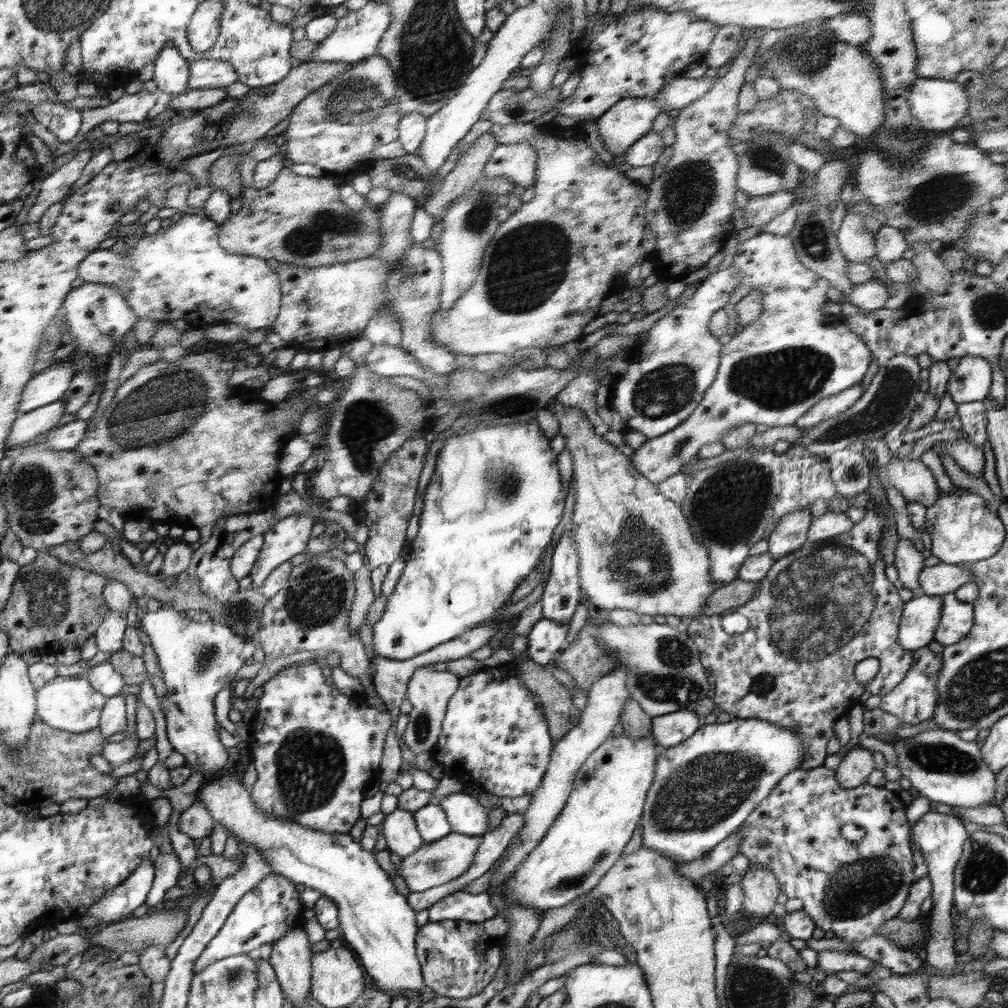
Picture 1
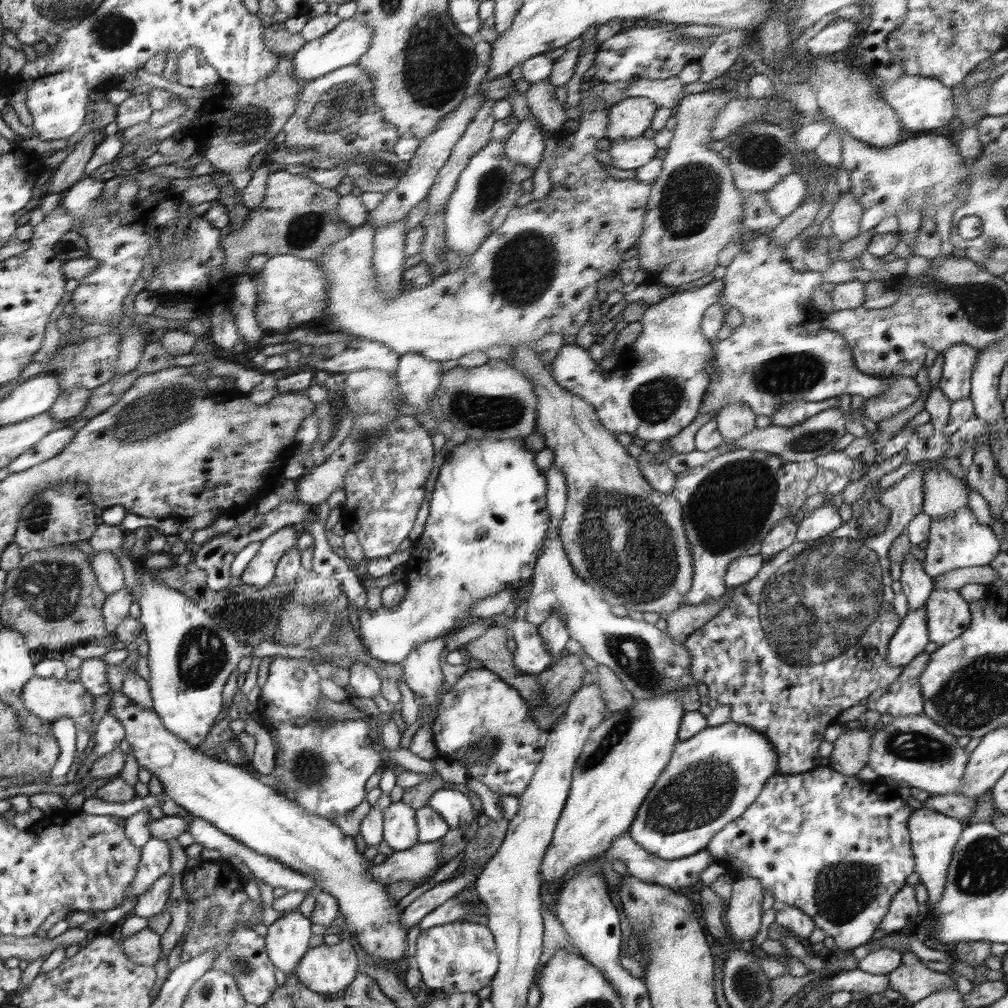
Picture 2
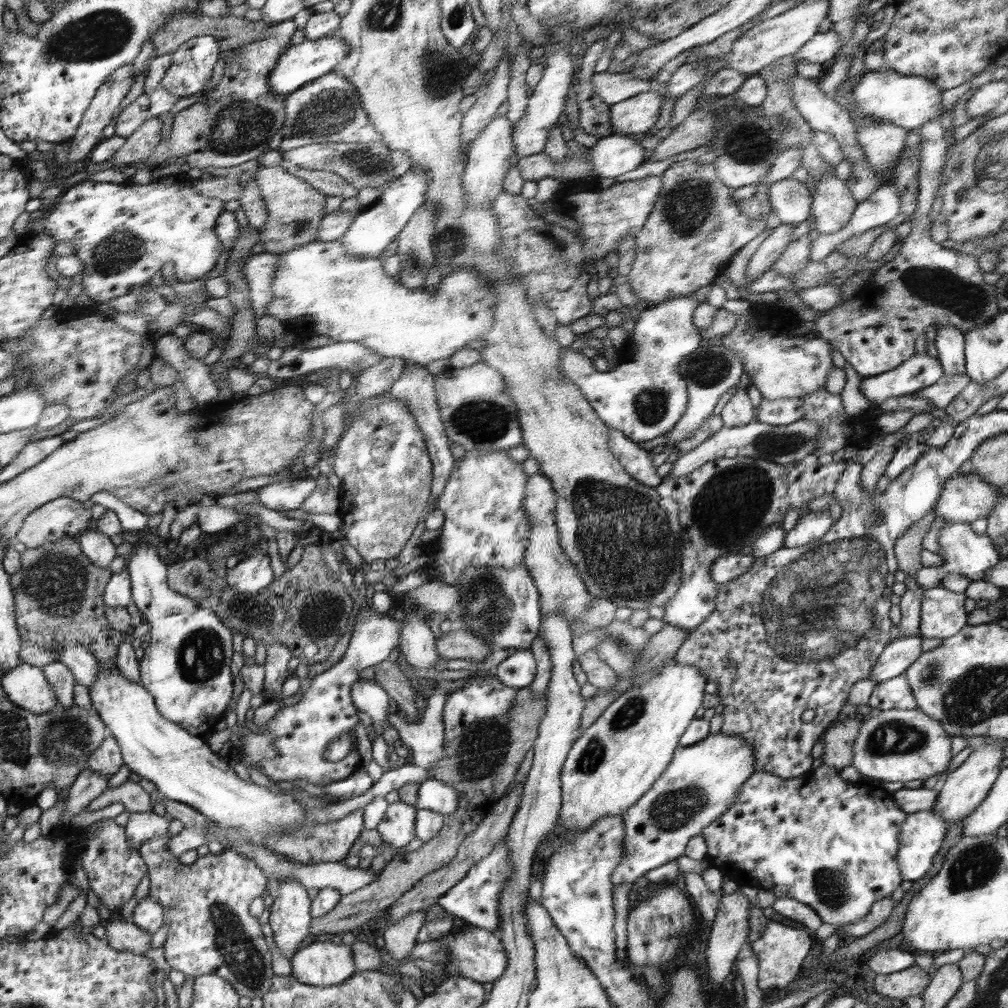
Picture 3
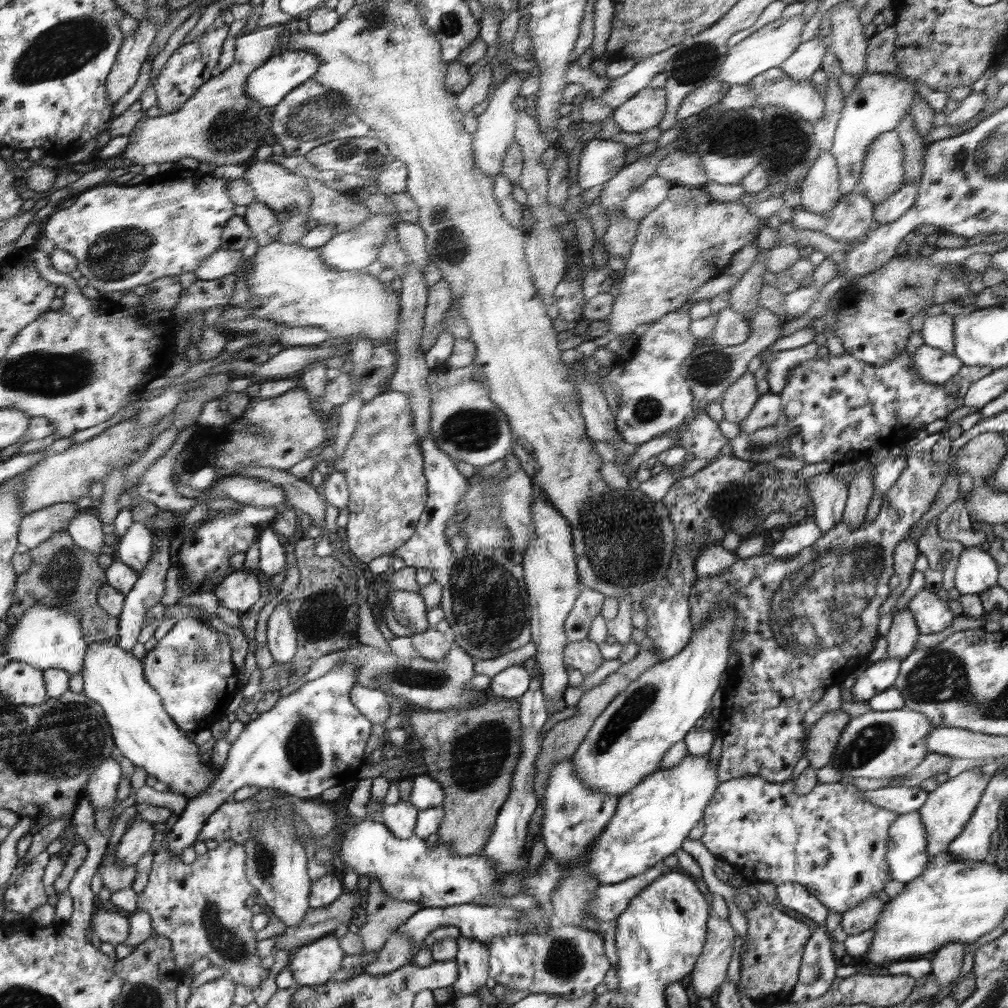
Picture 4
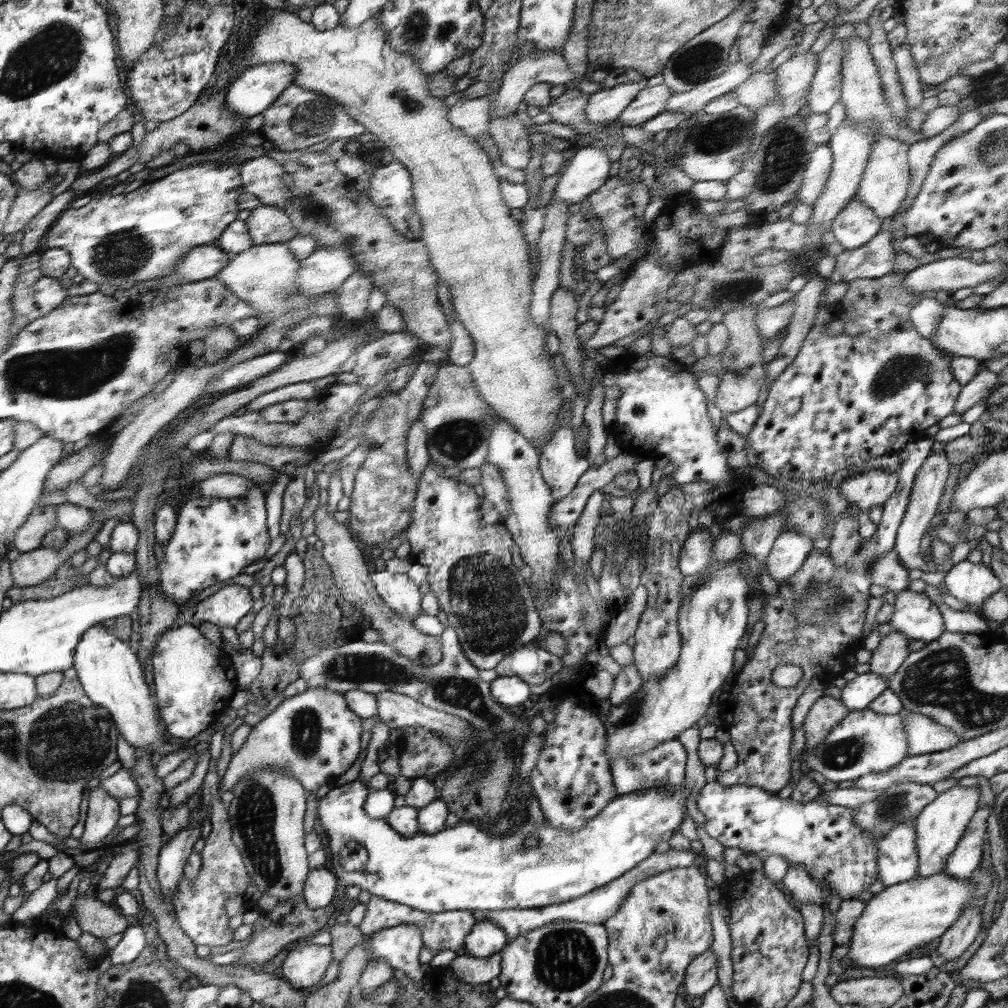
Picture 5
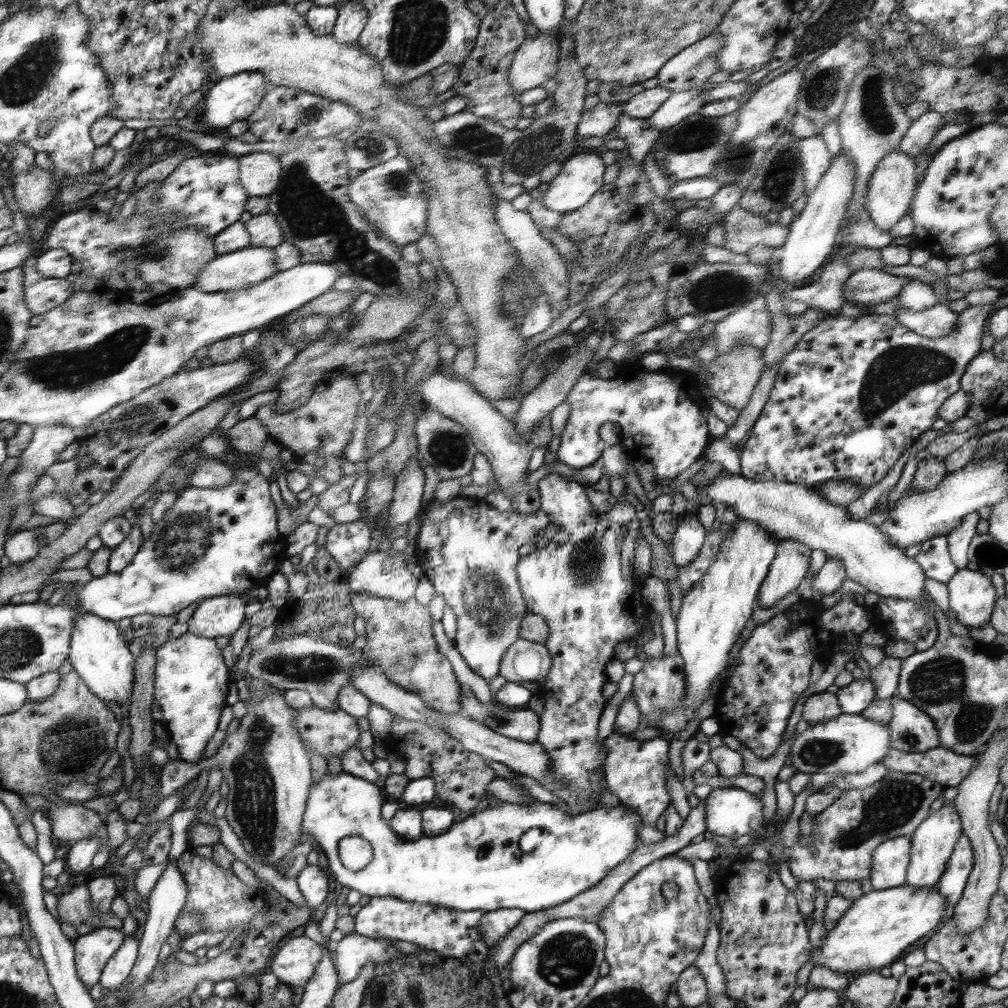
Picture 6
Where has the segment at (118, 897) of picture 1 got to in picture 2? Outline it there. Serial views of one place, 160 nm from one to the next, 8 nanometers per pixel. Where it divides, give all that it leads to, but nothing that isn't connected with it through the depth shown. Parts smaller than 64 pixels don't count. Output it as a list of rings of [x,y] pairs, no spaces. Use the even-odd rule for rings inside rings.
[[[151,836],[141,850],[142,864],[127,890],[128,898],[144,895],[163,874],[170,872],[170,847],[166,841]]]

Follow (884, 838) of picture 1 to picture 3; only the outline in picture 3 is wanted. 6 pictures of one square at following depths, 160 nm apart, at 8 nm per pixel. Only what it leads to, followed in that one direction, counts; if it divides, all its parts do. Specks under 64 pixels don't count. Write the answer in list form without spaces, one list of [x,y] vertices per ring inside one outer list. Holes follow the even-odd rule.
[[[822,764],[815,769],[807,770],[798,778],[789,779],[770,774],[764,770],[756,770],[751,778],[742,785],[737,801],[711,825],[708,825],[702,833],[707,844],[706,860],[710,866],[721,870],[723,876],[728,876],[730,880],[734,880],[739,887],[754,886],[757,889],[771,890],[775,897],[797,900],[797,902],[812,908],[812,911],[818,914],[824,923],[840,928],[866,917],[874,902],[891,897],[894,890],[900,886],[903,876],[897,861],[897,854],[901,845],[899,843],[900,825],[906,817],[907,814],[894,802],[893,793],[886,791],[882,786],[865,779],[860,781],[844,780],[840,776],[839,769]]]

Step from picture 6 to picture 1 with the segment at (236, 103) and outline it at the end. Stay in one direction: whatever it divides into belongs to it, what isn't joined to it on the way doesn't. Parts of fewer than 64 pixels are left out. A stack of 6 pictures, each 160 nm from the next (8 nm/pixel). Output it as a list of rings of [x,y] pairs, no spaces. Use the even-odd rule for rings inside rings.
[[[369,1],[361,10],[356,10],[356,12],[349,11],[346,16],[340,19],[335,32],[319,43],[319,47],[313,52],[309,61],[356,64],[358,61],[376,55],[379,42],[382,40],[383,34],[390,29],[391,23],[392,12],[390,6],[380,2]]]

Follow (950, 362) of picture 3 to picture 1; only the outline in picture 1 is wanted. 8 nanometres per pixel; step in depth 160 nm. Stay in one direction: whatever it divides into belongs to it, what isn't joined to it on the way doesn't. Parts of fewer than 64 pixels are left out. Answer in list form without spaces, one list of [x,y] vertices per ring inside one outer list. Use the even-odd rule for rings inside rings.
[[[968,355],[960,359],[947,386],[952,400],[958,404],[984,401],[989,395],[992,381],[991,362],[979,356]]]

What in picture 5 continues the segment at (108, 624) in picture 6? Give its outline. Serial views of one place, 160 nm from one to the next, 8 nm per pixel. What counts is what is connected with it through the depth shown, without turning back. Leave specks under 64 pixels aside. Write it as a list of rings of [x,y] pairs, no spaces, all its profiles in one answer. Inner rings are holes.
[[[101,623],[91,626],[76,645],[74,663],[83,689],[95,703],[108,709],[119,734],[130,746],[135,750],[139,748],[146,752],[158,752],[158,748],[168,742],[163,737],[163,734],[168,732],[167,726],[158,714],[157,702],[154,702],[152,692],[148,689],[149,677],[128,641],[116,638],[116,635]]]

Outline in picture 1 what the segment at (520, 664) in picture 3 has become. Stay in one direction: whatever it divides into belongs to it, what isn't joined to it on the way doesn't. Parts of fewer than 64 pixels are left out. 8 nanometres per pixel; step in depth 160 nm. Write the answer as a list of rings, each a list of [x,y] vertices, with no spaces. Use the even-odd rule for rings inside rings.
[[[547,618],[540,619],[527,634],[528,649],[526,654],[528,658],[544,666],[556,659],[560,650],[564,650],[569,645],[569,628],[568,623]]]

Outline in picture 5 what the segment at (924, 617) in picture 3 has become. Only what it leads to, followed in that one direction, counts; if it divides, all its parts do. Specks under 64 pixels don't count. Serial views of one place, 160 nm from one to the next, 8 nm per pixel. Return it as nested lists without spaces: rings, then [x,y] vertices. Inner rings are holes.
[[[910,588],[897,594],[891,618],[892,628],[910,640],[935,641],[944,631],[944,619],[937,605],[923,592]]]

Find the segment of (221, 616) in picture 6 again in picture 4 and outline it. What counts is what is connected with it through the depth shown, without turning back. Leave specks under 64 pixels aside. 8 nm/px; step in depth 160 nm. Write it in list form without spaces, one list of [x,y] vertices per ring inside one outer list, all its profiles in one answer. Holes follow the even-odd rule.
[[[243,568],[218,580],[213,593],[218,597],[220,606],[235,610],[238,614],[250,610],[260,600],[260,573]]]

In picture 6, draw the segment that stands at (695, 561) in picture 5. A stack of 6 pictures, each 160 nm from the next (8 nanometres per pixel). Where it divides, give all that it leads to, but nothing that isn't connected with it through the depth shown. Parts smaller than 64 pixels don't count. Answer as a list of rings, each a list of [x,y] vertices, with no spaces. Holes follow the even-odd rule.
[[[696,513],[680,516],[677,524],[671,550],[673,562],[680,568],[698,557],[708,530],[702,526]]]

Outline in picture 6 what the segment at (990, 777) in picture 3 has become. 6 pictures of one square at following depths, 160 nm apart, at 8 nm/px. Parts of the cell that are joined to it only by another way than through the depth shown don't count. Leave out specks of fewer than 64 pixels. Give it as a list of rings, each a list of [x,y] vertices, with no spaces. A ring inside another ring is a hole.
[[[945,802],[939,810],[930,812],[910,835],[911,857],[907,870],[906,885],[915,889],[936,886],[946,870],[948,859],[953,853],[955,844],[963,835],[960,815],[953,802]]]

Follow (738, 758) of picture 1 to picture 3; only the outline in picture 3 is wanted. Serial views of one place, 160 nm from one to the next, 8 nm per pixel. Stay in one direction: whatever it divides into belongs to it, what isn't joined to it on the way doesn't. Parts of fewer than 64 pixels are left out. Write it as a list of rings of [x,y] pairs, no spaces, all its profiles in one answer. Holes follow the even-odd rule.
[[[722,731],[710,734],[703,741],[690,747],[680,746],[676,749],[674,760],[668,765],[663,776],[659,777],[659,780],[634,806],[621,815],[626,827],[626,837],[623,842],[623,861],[615,869],[615,883],[625,882],[631,885],[644,873],[676,861],[682,856],[690,838],[702,833],[737,801],[742,785],[757,770],[755,762],[755,750],[744,737]]]

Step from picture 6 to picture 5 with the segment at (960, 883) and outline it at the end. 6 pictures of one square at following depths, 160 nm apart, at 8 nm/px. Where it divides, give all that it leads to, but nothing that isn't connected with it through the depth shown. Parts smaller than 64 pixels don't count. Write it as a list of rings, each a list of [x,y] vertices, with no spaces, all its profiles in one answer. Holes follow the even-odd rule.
[[[980,807],[968,823],[966,830],[956,848],[947,858],[945,871],[954,878],[972,877],[975,870],[981,866],[984,852],[984,836],[987,834],[987,818],[992,807]]]

